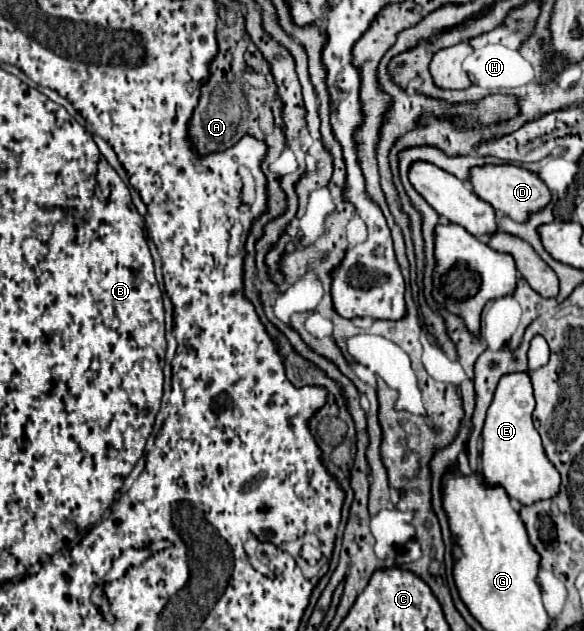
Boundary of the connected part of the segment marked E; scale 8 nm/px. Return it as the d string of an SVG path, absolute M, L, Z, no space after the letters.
M506 374L488 408L482 430L482 476L488 486L502 486L522 506L554 498L560 492L560 474L546 458L538 430L532 424L532 386L528 374Z

